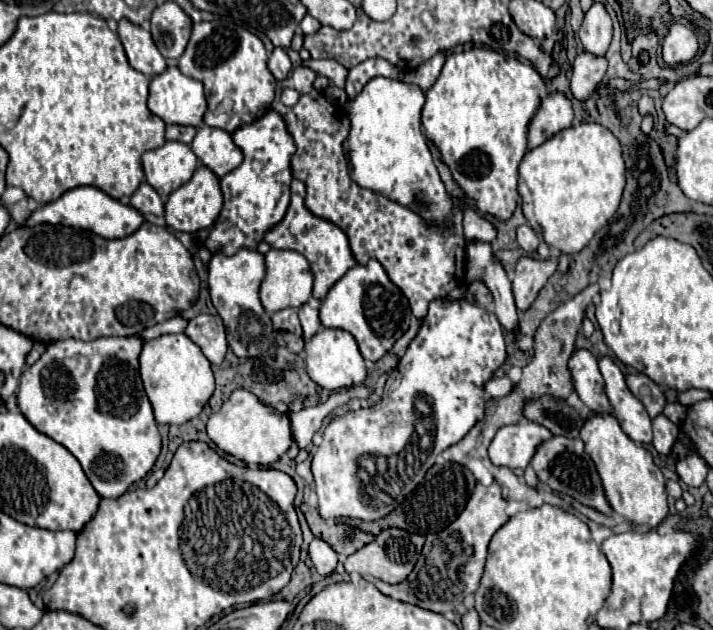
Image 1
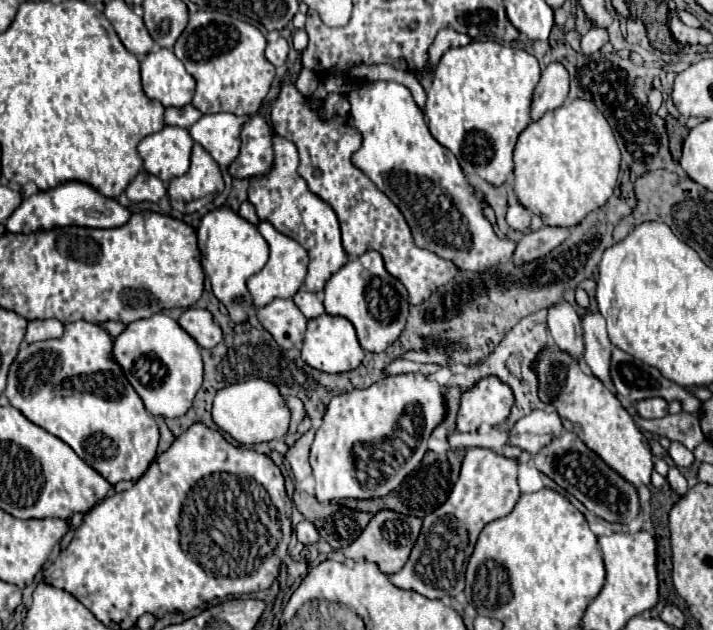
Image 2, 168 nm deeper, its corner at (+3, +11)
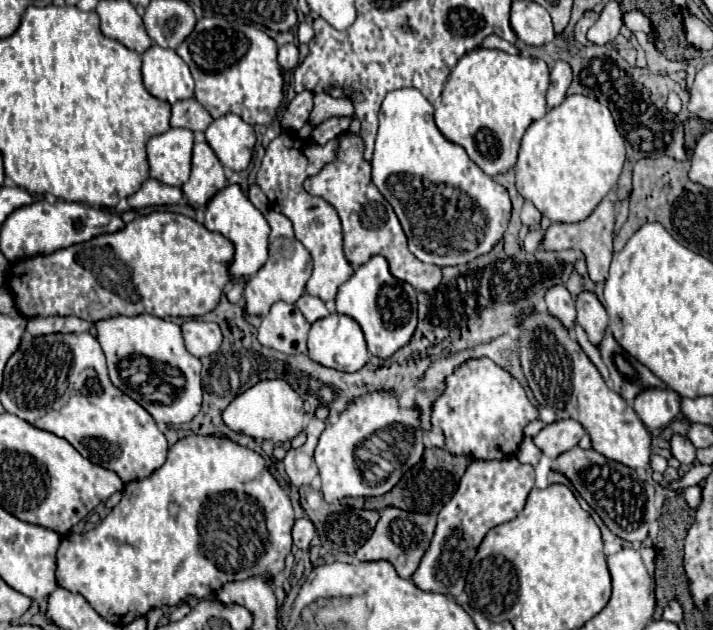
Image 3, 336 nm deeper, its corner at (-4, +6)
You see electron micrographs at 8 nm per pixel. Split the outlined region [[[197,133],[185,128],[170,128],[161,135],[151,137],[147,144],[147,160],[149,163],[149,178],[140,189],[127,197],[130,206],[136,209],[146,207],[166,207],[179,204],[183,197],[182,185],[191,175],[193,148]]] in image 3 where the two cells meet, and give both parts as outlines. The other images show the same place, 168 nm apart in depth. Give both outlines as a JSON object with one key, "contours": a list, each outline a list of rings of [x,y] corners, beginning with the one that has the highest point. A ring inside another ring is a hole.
{"contours":[[[[170,128],[161,135],[151,137],[147,144],[149,178],[174,187],[182,188],[191,175],[193,148],[197,133],[185,128]]],[[[148,178],[136,193],[127,199],[130,206],[136,210],[144,207],[172,206],[179,204],[182,197],[181,188],[165,185],[156,179]]]]}

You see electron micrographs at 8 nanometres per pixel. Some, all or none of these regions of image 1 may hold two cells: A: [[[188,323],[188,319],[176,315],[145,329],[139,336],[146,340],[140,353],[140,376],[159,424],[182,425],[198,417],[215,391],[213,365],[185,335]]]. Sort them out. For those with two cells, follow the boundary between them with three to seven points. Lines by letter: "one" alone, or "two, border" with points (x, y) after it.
A: two, border (184, 332), (162, 334), (146, 340)

